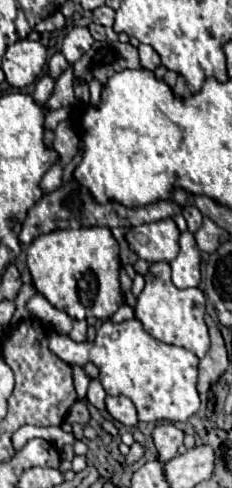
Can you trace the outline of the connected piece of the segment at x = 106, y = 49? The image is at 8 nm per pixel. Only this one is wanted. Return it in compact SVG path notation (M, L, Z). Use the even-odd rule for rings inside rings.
M95 42L81 60L73 64L75 76L79 80L91 82L91 78L97 78L101 84L107 82L107 78L115 72L121 72L125 68L141 68L137 48L133 48L129 42L121 44L117 42Z

